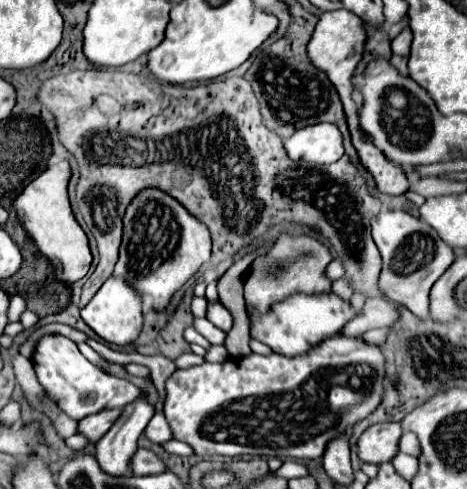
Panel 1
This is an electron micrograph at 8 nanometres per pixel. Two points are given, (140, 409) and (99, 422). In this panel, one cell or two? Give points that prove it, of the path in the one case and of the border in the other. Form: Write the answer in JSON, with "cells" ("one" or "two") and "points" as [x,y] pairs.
{"cells":"two","points":[[96,444],[116,424],[116,421],[119,420],[119,418],[122,416],[123,409]]}

